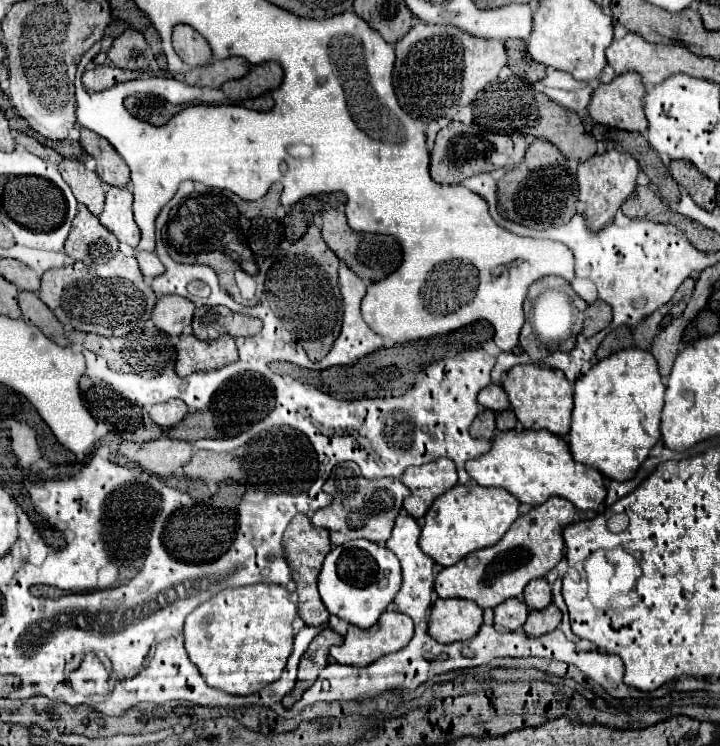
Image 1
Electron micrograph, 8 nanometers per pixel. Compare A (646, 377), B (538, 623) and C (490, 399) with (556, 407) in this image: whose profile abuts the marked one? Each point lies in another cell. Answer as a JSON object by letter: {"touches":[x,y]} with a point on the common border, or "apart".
{"A":{"touches":[571,411]},"B":"apart","C":{"touches":[506,395]}}

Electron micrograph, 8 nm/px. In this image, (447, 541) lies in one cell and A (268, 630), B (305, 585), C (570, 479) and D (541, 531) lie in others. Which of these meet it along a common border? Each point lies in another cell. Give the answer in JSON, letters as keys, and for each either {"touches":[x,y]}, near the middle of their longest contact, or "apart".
{"A":"apart","B":"apart","C":{"touches":[497,487]},"D":{"touches":[485,547]}}

